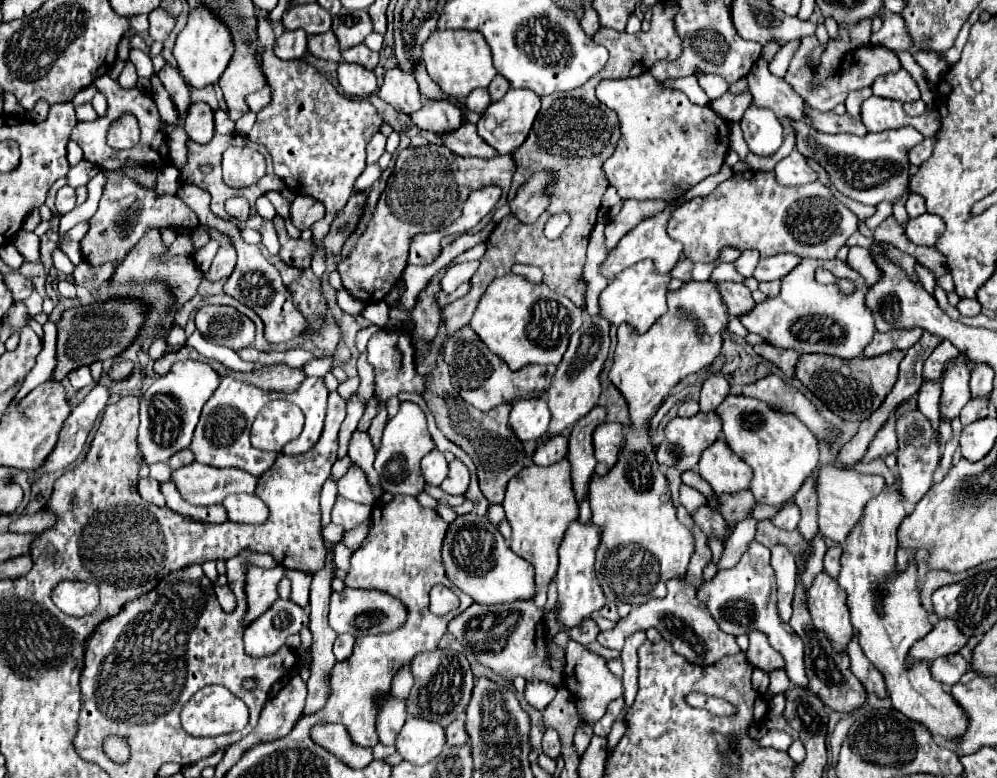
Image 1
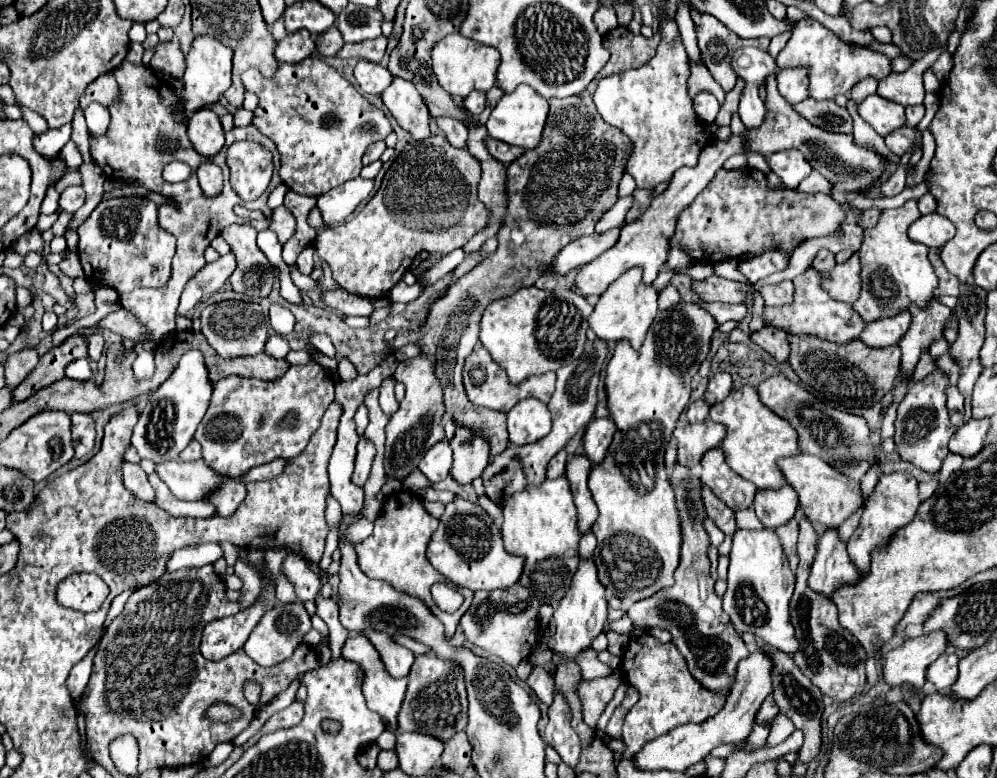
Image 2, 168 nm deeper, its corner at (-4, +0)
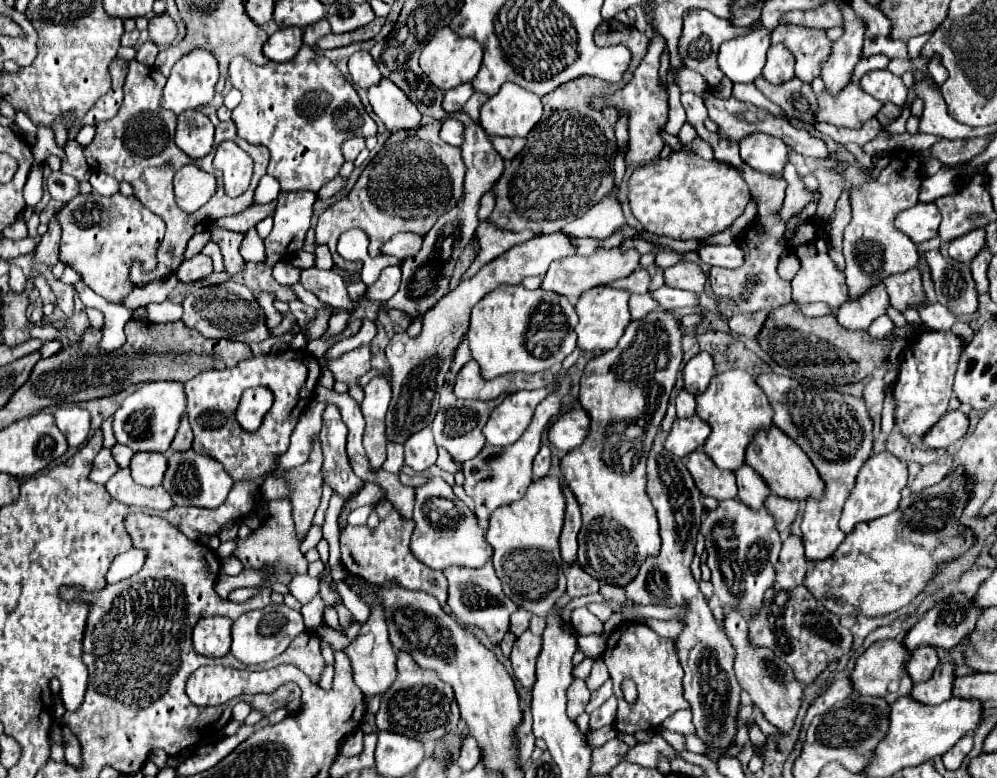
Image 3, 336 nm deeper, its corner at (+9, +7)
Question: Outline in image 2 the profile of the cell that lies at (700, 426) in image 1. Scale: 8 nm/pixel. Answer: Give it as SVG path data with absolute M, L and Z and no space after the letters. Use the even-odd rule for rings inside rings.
M706 418L700 424L688 424L686 428L676 428L674 436L678 440L678 462L682 466L696 466L700 464L704 452L722 444L726 430L724 424L716 424Z

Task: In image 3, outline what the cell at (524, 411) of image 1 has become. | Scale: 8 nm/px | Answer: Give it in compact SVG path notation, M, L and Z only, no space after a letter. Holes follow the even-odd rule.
M547 387L539 391L515 391L507 395L491 413L483 435L491 445L511 445L529 427L535 407L547 395Z

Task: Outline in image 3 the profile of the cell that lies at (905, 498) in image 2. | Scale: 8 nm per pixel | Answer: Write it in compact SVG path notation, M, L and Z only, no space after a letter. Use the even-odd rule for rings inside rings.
M883 451L881 455L873 455L871 459L867 459L867 465L863 465L863 469L857 475L857 483L843 507L839 529L843 533L851 533L851 529L855 529L855 525L861 521L893 513L899 507L901 491L905 489L905 485L907 485L907 465L903 461L899 461L887 451Z

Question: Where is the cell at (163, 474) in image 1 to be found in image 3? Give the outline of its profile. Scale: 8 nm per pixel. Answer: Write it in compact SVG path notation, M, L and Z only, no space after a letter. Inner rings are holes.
M115 445L111 451L113 451L113 457L115 457L115 461L119 463L121 469L123 469L123 465L129 465L131 459L133 459L133 455L135 455L135 453L133 453L131 449L127 449L125 445Z

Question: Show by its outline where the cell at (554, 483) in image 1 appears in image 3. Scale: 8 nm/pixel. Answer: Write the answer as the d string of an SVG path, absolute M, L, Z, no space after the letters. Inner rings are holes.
M547 475L535 479L525 495L511 505L497 507L489 517L487 543L495 549L493 567L503 581L507 597L519 607L545 617L555 601L565 593L565 565L559 553L559 533L565 517L565 497L561 479Z

